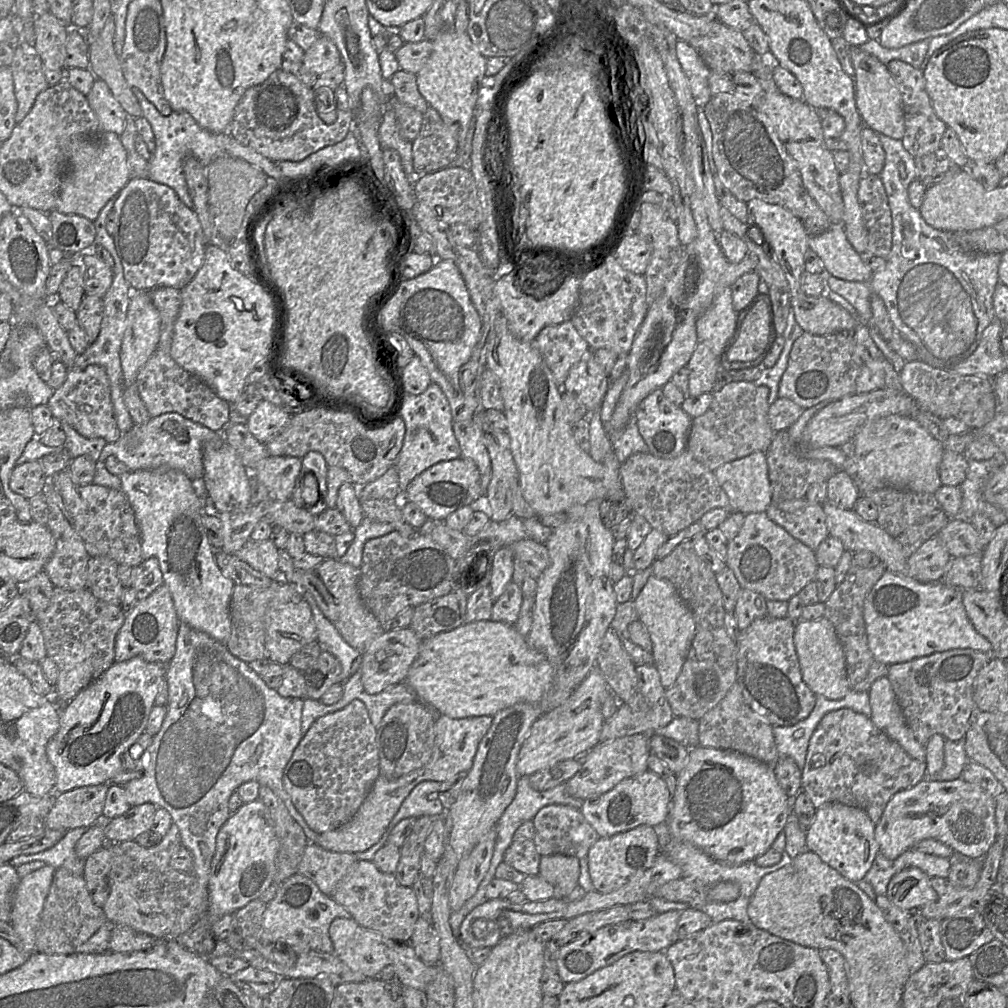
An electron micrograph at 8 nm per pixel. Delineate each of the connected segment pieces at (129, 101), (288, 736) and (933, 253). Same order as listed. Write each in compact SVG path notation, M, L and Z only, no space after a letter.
M110 16L98 37L89 44L90 68L96 78L102 79L127 115L141 118L141 106L127 83L118 56L114 50L115 22Z
M303 593L303 601L311 608L317 629L317 643L321 651L335 656L342 667L343 696L332 705L325 705L308 697L300 699L281 696L275 689L267 686L246 662L234 657L226 645L185 623L181 623L179 627L173 658L168 664L164 663L167 666L167 713L160 730L153 736L152 743L147 749L142 747L142 756L138 757L138 760L145 764L144 774L123 784L123 787L131 806L153 803L170 813L173 823L179 829L182 844L193 858L195 876L203 884L208 884L219 829L231 815L229 798L247 781L255 780L261 786L269 787L283 801L309 841L312 842L312 839L316 841L319 837L298 812L283 785L284 769L300 740L316 719L343 709L353 700L360 700L366 706L372 724L378 729L384 715L392 706L417 700L415 691L406 683L391 685L375 695L367 693L359 670L362 652L341 637L335 626L323 615L312 596Z
M884 134L878 135L885 151L885 163L879 177L883 182L892 215L891 251L885 265L880 270L874 271L869 281L847 281L826 273L826 286L828 290L842 296L855 308L860 323L871 322L873 312L870 298L873 294L880 296L894 327L915 345L920 360L933 368L948 370L975 351L983 330L996 319L993 294L1000 282L998 267L1001 254L966 254L954 240L953 233L928 225L919 209L914 208L908 199L908 187L917 177L914 157L904 148L901 140Z

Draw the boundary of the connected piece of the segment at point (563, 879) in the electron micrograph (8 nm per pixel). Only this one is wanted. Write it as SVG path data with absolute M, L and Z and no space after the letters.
M562 854L543 855L539 875L554 887L553 898L565 899L579 886L579 859Z

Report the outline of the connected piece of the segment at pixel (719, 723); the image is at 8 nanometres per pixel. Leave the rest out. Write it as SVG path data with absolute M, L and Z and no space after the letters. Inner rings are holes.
M737 681L724 698L698 721L700 746L738 752L762 761L774 769L779 756L772 725L757 715L747 704Z

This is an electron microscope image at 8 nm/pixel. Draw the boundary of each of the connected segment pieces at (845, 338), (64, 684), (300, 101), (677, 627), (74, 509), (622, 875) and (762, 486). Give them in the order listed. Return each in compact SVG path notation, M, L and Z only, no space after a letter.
M804 331L790 351L788 366L779 384L778 397L788 398L803 409L822 401L843 398L854 393L862 364L851 334L813 335Z
M54 588L49 606L34 617L44 638L47 657L58 667L53 692L56 699L67 703L115 662L115 640L125 615L121 606L99 600L87 588L75 591Z
M281 66L265 81L246 90L235 108L228 130L222 133L228 133L271 161L301 161L322 148L343 141L353 126L355 113L350 107L344 82L334 93L337 118L327 124L316 112L313 89Z
M651 575L635 600L640 620L646 627L652 641L652 655L661 684L665 689L671 687L679 676L695 636L694 616L682 600L674 585L666 579Z
M69 471L57 473L51 478L65 512L91 558L107 557L119 565L130 567L136 567L143 561L140 529L134 510L121 489L74 484Z
M640 825L610 837L600 837L587 854L589 874L594 890L606 894L619 889L634 875L650 868L659 853L658 835L652 826Z
M764 452L727 462L713 472L734 511L744 515L765 512L772 503Z

